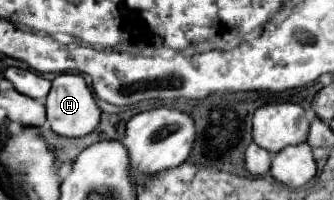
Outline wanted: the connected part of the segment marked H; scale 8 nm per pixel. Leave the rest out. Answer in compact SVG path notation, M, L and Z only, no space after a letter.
M61 73L53 79L53 87L45 99L45 109L47 109L47 121L51 129L63 137L89 135L99 125L101 119L101 109L97 107L93 93L89 91L85 79L77 73Z

